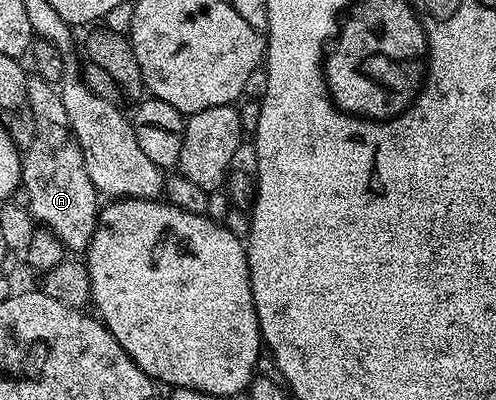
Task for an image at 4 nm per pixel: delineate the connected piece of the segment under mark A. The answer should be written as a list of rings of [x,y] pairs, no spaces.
[[[37,75],[31,76],[25,108],[30,109],[32,119],[36,119],[36,139],[32,147],[24,150],[22,158],[21,188],[24,193],[26,191],[26,197],[30,200],[28,210],[39,226],[50,229],[56,235],[56,239],[60,239],[63,250],[85,251],[90,246],[95,227],[98,226],[100,194],[92,179],[88,179],[88,167],[84,167],[80,143],[72,131],[72,123],[68,123],[68,114],[64,112],[61,92],[51,82],[44,81]]]

